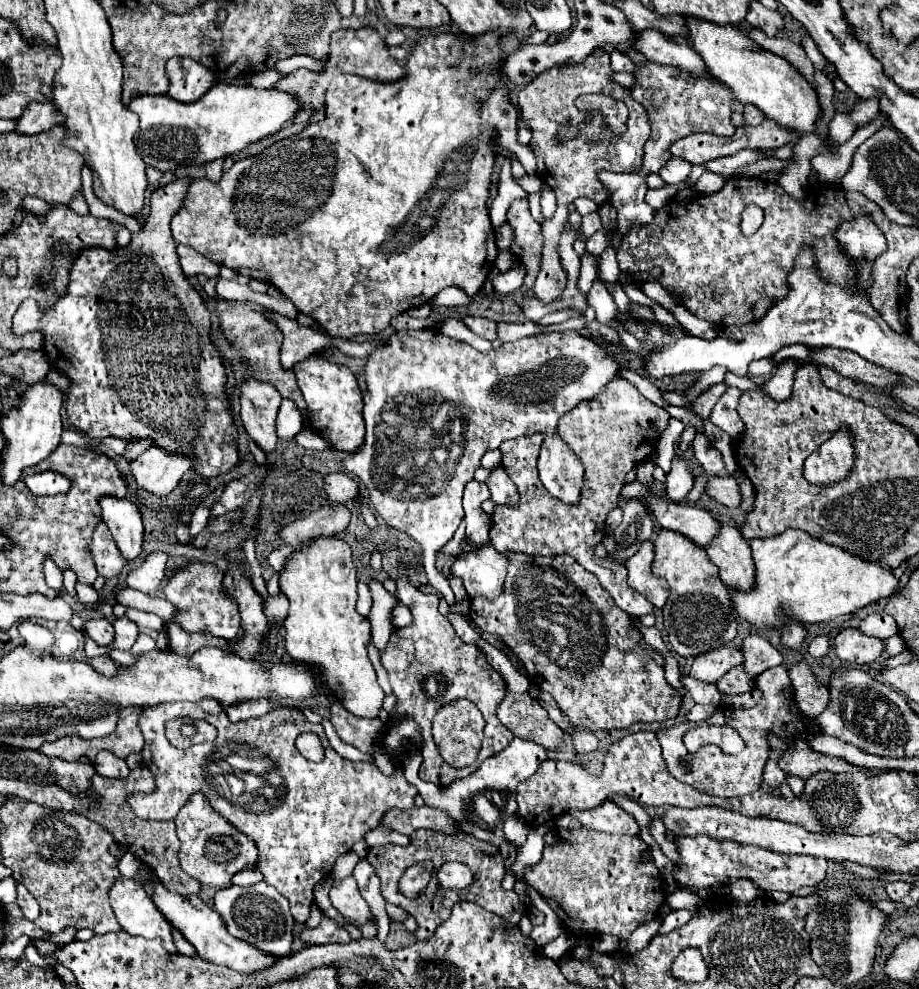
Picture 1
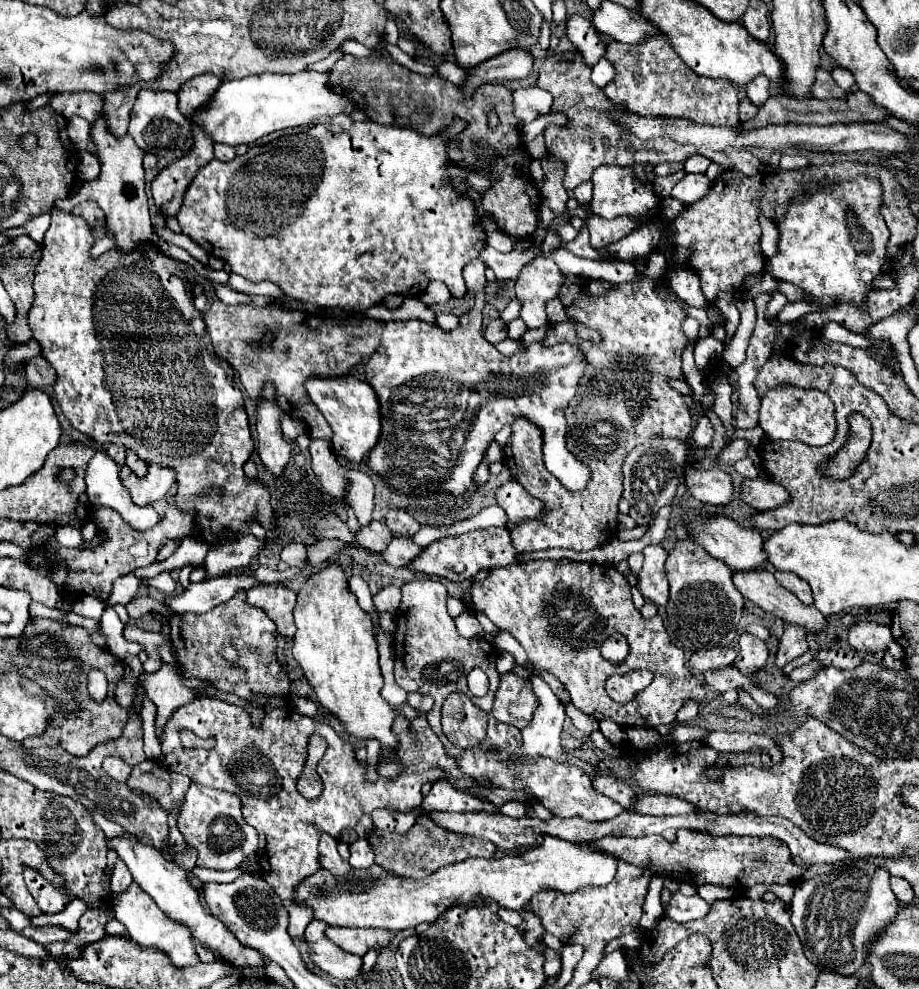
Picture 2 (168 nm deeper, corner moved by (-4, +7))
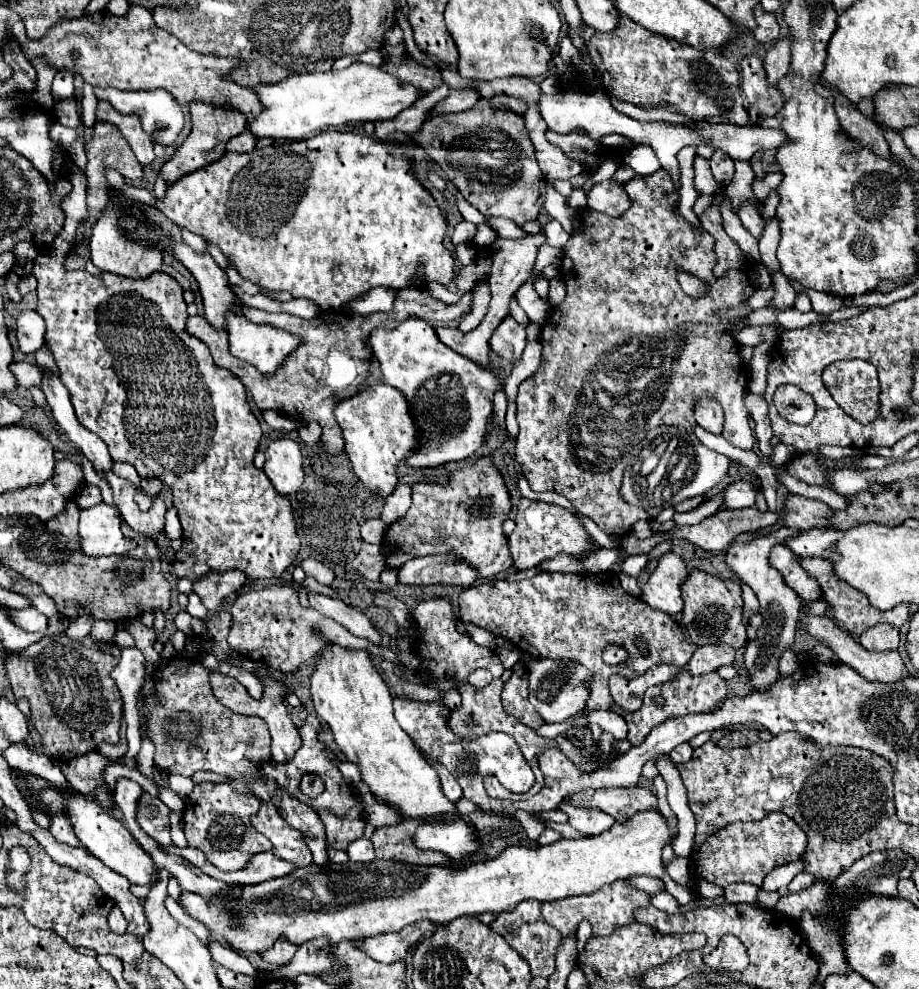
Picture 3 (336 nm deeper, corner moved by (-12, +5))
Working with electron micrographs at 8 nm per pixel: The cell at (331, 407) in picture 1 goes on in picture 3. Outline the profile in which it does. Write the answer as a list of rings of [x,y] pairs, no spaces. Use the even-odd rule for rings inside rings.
[[[372,385],[362,393],[354,395],[350,401],[338,407],[338,423],[342,425],[342,435],[346,443],[346,453],[352,465],[352,471],[370,491],[376,491],[382,499],[392,495],[398,483],[396,467],[414,453],[418,447],[418,427],[414,415],[402,391],[390,385]]]

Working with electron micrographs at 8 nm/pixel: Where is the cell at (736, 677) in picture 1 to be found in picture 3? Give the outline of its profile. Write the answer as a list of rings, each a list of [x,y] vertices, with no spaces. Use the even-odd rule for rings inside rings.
[[[738,579],[738,585],[742,587],[742,597],[744,597],[744,625],[748,625],[748,617],[752,611],[758,611],[758,599],[754,597],[754,591]]]

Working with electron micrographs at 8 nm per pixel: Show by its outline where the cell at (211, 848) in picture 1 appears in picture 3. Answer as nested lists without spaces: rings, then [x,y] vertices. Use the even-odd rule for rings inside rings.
[[[198,783],[186,797],[186,809],[182,817],[186,841],[190,847],[200,849],[206,859],[220,871],[244,869],[252,855],[272,849],[272,843],[264,835],[260,835],[250,823],[250,817],[256,815],[258,809],[260,801],[256,797],[234,791],[230,783]]]

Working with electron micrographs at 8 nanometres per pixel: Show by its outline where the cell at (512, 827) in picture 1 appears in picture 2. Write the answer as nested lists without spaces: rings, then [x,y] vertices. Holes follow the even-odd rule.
[[[508,801],[500,807],[500,813],[508,815],[508,817],[514,817],[514,819],[520,819],[520,817],[526,817],[526,803],[522,801]]]

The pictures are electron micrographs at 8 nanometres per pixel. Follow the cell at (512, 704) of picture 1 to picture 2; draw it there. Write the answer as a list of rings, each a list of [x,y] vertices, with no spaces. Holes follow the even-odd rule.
[[[514,671],[504,673],[490,715],[502,723],[524,729],[532,721],[536,707],[538,699],[532,691],[530,679],[518,677]]]

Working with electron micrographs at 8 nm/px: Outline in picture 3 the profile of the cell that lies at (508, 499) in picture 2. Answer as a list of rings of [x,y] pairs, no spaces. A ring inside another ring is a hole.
[[[520,499],[518,503],[518,515],[516,515],[516,529],[512,535],[508,535],[510,551],[514,557],[514,569],[524,571],[532,569],[538,563],[556,557],[558,553],[568,553],[574,559],[586,559],[592,551],[598,549],[590,533],[584,529],[584,525],[578,521],[574,513],[560,505],[550,505],[542,501],[530,501]]]

